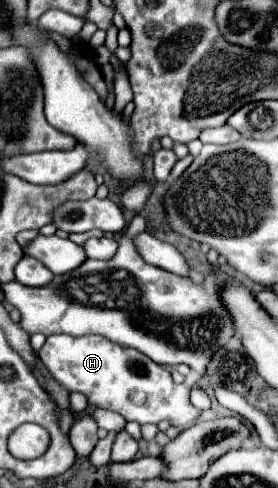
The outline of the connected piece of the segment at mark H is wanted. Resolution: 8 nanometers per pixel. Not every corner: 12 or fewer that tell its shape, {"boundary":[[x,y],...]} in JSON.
{"boundary":[[49,335],[53,379],[89,405],[185,429],[167,369],[107,337]]}

